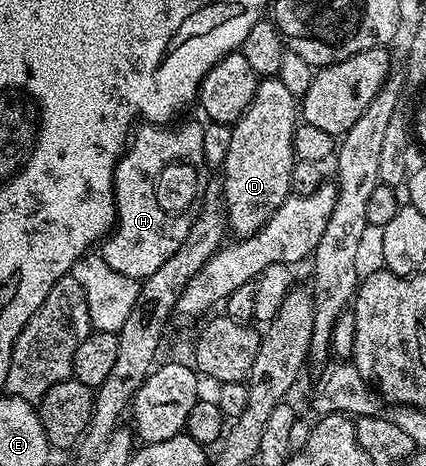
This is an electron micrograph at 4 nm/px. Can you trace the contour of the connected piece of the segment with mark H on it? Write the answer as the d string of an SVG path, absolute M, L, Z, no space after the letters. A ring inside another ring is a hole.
M185 121L171 125L139 124L133 130L126 152L118 160L114 172L116 220L100 252L114 271L120 271L120 275L128 275L139 283L152 275L160 263L176 255L184 239L188 239L188 231L192 231L198 208L202 206L202 194L208 180L208 166L204 159L204 131L199 122ZM156 145L182 145L180 149L184 151L178 151L176 155L194 159L190 159L190 165L178 167L176 173L166 181L154 185L158 173Z

